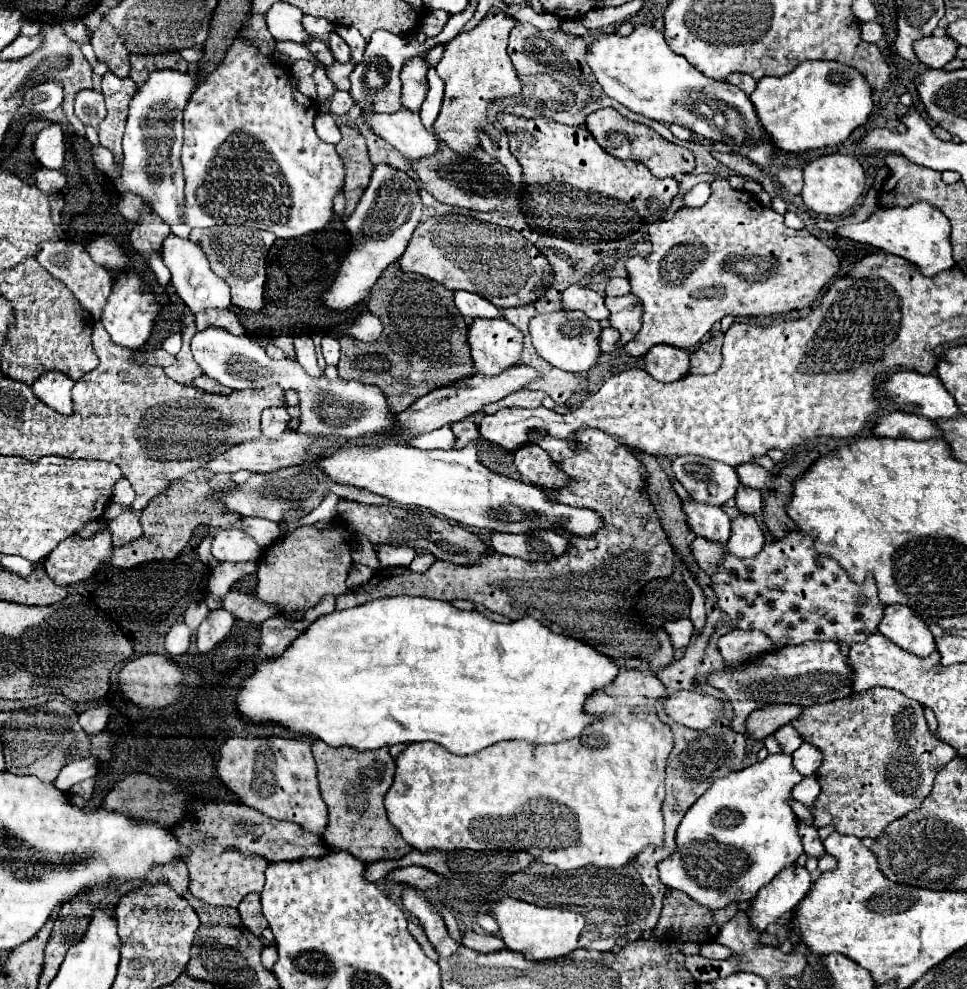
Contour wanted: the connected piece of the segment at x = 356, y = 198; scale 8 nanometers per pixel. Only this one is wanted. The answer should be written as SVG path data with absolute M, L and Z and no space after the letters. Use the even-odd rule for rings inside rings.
M340 126L342 140L336 144L336 152L340 152L342 160L346 162L346 184L344 184L344 196L346 196L346 216L354 212L356 202L360 202L360 196L364 194L364 188L370 182L372 174L372 162L368 158L368 148L364 136L358 132L358 128L352 126Z

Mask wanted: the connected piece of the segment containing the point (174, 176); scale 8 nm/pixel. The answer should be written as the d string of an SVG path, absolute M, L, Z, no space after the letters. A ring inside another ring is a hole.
M156 70L146 84L136 90L130 102L126 134L124 134L124 162L122 172L114 180L122 192L138 194L166 224L184 224L180 208L184 208L184 176L180 168L182 148L182 110L186 108L190 94L196 90L196 72Z

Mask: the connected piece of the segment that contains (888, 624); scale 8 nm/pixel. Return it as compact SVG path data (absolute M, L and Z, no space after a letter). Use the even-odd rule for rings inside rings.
M900 604L886 606L878 632L888 640L896 642L900 648L920 658L938 650L934 636L924 624L924 620L916 612L912 612L908 606L900 606Z

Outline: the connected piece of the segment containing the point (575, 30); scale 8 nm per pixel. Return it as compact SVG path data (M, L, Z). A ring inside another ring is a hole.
M561 20L560 29L564 32L567 32L576 36L583 36L588 33L587 28L585 28L582 23L576 20Z

